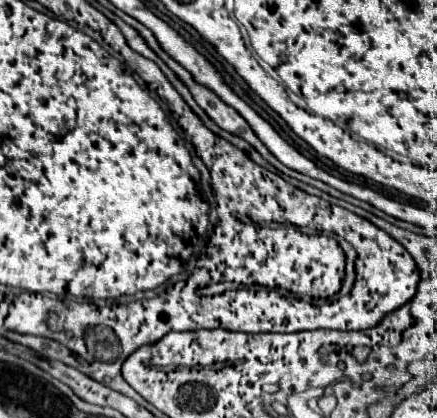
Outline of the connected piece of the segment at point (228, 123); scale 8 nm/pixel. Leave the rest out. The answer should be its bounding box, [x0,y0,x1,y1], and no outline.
[183,78,287,172]

